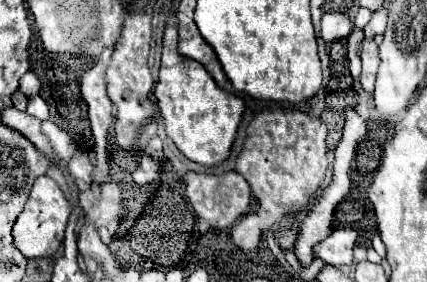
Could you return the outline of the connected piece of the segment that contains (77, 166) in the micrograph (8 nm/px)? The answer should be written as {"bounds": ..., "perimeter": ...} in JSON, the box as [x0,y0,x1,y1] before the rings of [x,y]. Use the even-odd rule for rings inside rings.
{"bounds":[69,151,91,180],"perimeter":[[[83,151],[83,154],[75,154],[75,158],[69,164],[71,176],[75,180],[91,180],[91,164],[89,164],[88,152]]]}

